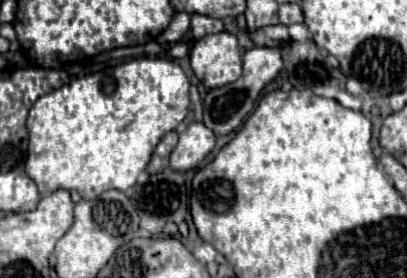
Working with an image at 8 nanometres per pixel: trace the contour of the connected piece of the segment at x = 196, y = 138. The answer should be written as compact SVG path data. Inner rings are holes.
M191 123L171 153L171 169L185 173L199 167L215 147L215 135L203 123Z

